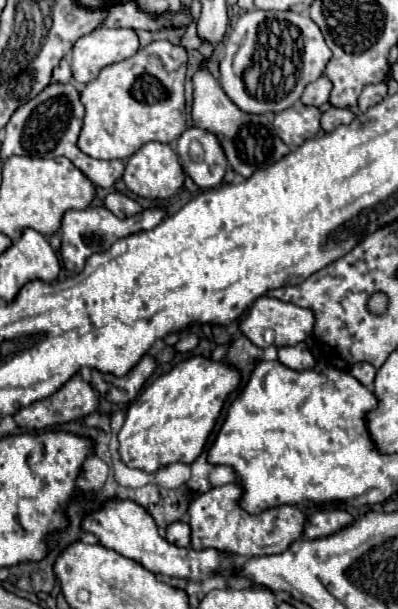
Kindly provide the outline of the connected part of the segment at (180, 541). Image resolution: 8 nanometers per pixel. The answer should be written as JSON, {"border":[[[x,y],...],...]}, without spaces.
{"border":[[[185,522],[179,524],[171,524],[171,528],[167,528],[167,542],[175,544],[175,546],[189,546],[191,544],[191,528]]]}

